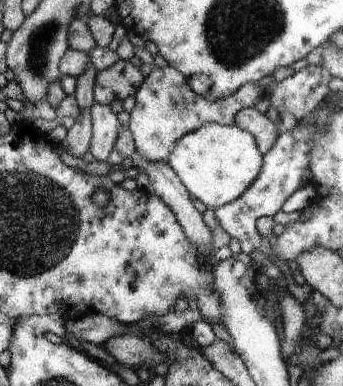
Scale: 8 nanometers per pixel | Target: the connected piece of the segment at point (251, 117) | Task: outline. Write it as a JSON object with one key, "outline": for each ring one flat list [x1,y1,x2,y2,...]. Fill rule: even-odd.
{"outline":[[255,107,242,109,237,114,234,124,254,135,257,139,259,150,263,154,270,152,275,141,278,140,278,136,283,132,282,126,273,123,266,113,261,113]]}

